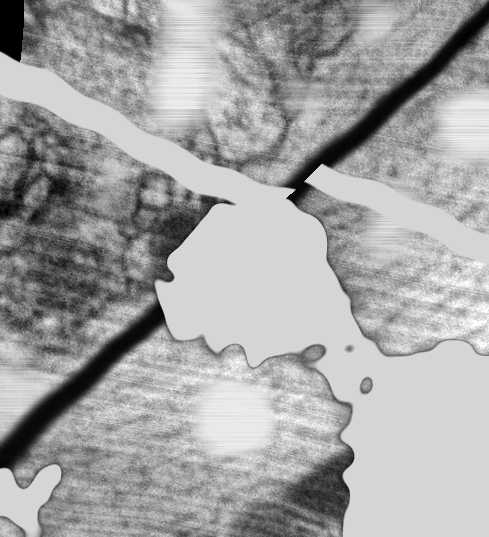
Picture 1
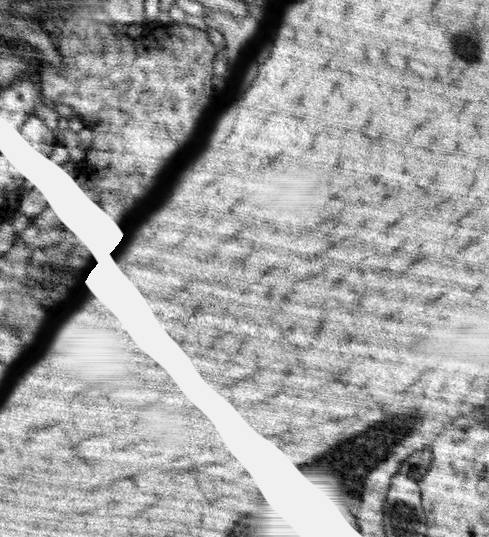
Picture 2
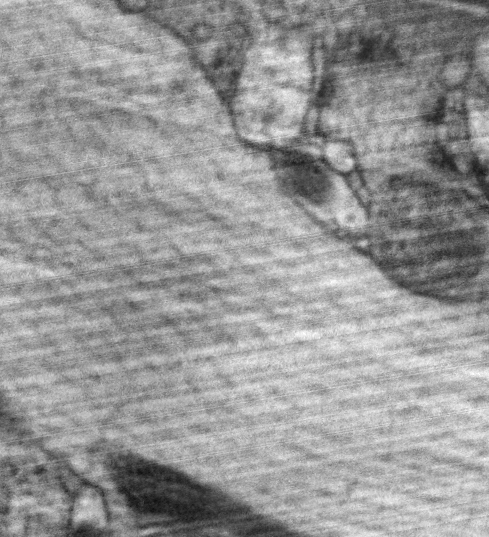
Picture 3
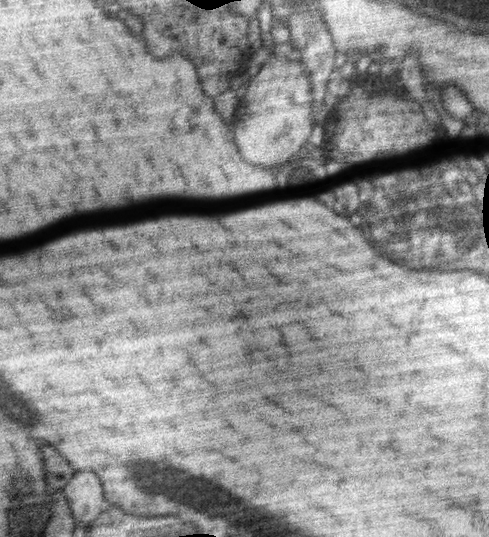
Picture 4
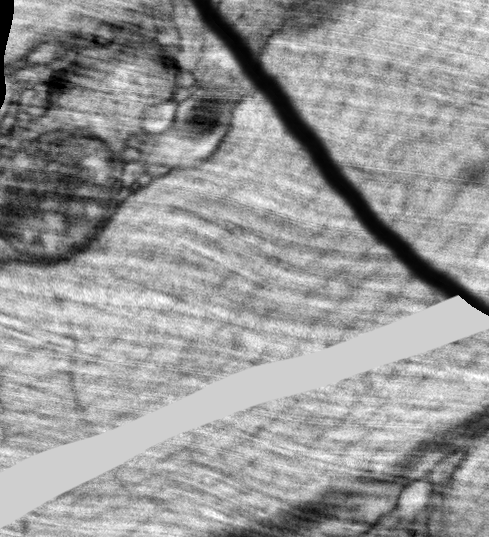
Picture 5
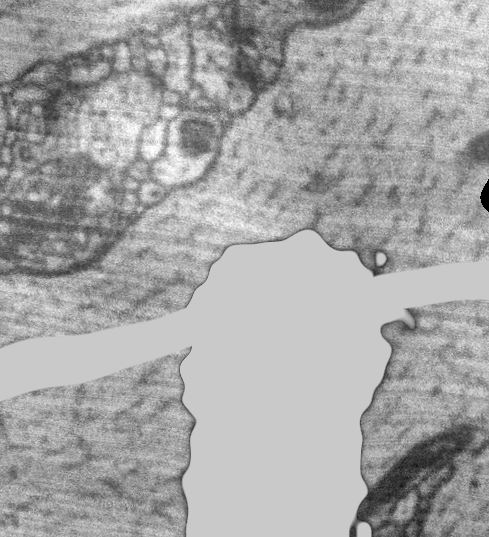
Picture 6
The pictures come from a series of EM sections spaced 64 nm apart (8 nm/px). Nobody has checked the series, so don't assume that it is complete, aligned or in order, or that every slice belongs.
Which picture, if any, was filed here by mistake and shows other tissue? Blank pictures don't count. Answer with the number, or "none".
none

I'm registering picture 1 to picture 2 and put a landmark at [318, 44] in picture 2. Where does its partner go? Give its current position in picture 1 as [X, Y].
[349, 91]

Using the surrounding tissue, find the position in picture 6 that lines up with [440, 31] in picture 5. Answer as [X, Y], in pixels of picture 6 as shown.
[451, 10]

